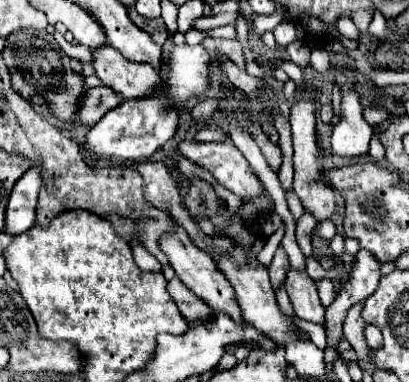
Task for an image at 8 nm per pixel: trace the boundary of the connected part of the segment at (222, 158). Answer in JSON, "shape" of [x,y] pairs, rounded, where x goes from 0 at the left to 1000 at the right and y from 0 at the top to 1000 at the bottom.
{"shape":[[[440,372],[440,398],[474,429],[513,445],[523,466],[592,518],[626,518],[655,508],[636,466],[616,450],[592,398],[557,372]]]}

